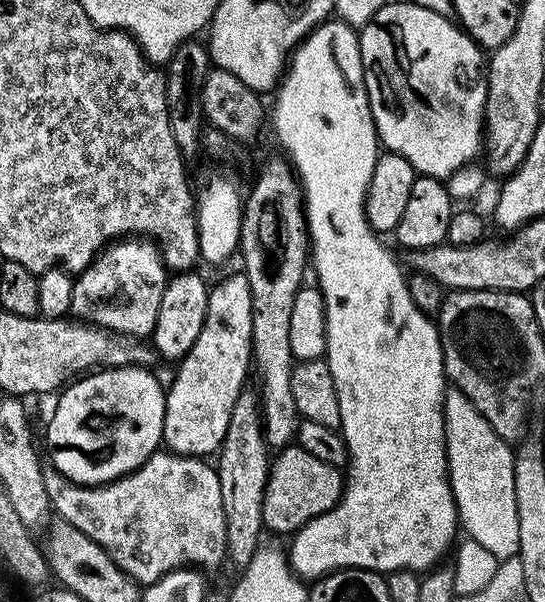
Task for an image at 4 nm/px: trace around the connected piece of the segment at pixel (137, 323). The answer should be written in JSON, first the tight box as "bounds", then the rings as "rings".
{"bounds":[71,236,170,340],"rings":[[[132,236],[127,240],[117,240],[104,247],[96,256],[96,261],[79,271],[72,284],[71,313],[81,322],[101,326],[113,334],[122,334],[133,340],[149,337],[158,320],[158,304],[162,304],[162,292],[168,285],[170,274],[164,265],[164,256],[159,246],[151,240],[141,240]]]}

